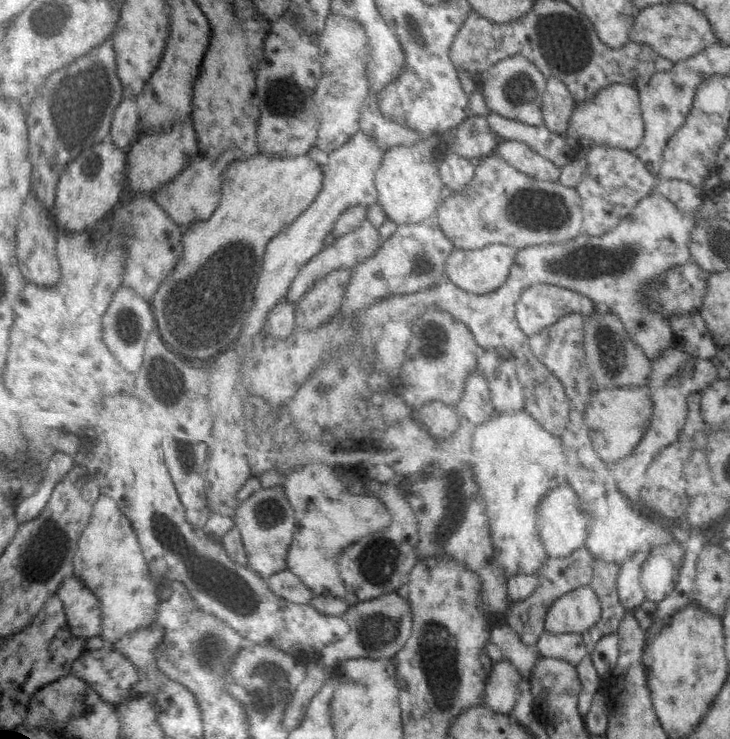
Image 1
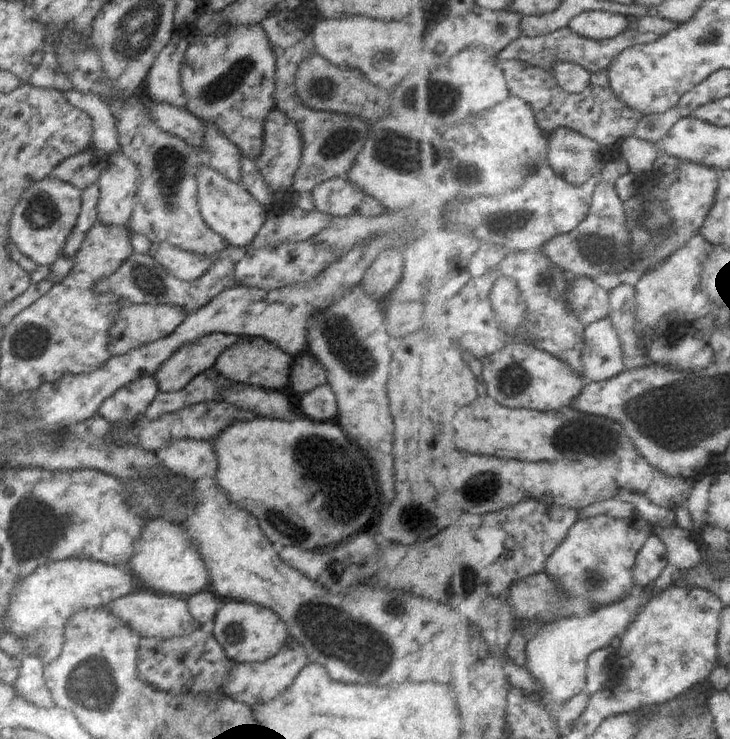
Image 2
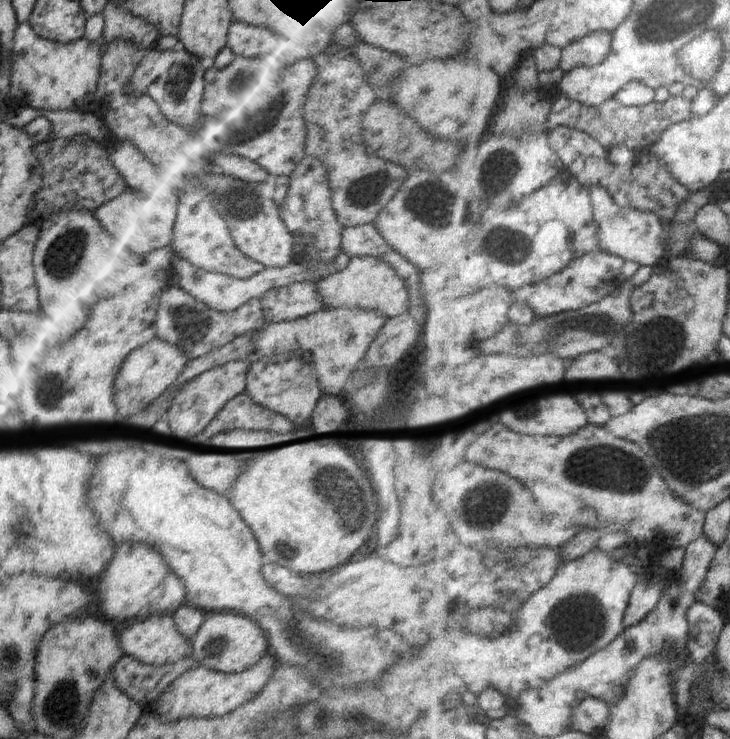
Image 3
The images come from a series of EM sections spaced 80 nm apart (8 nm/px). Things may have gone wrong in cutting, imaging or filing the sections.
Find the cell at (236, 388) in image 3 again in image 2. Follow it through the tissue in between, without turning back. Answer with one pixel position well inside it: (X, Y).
(199, 356)

